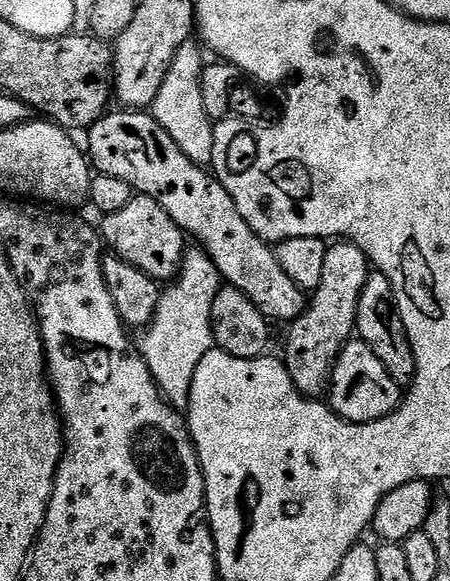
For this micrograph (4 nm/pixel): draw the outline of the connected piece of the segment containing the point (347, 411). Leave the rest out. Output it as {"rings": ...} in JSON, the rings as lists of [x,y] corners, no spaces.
{"rings":[[[347,342],[334,365],[334,375],[330,378],[328,402],[334,413],[339,414],[346,422],[375,422],[396,410],[403,397],[403,391],[396,380],[388,376],[388,368],[384,368],[380,356],[376,356],[376,352],[372,352],[366,342]]]}

